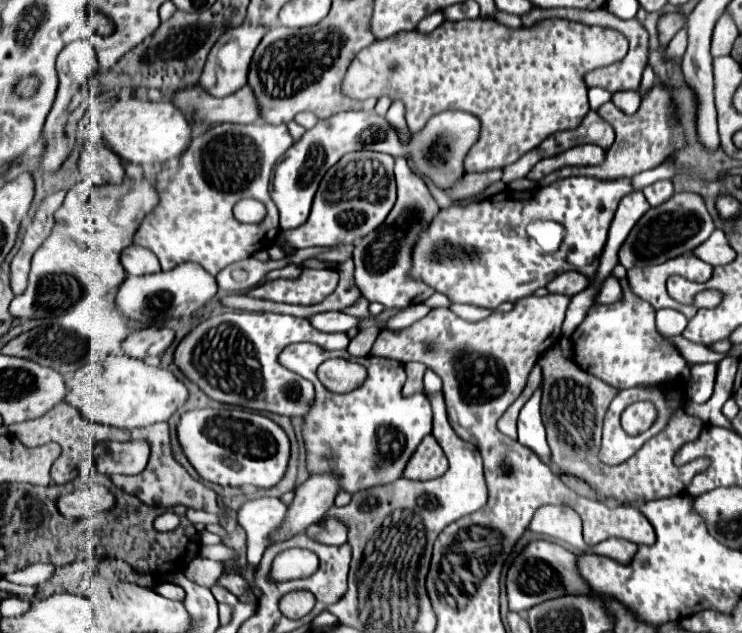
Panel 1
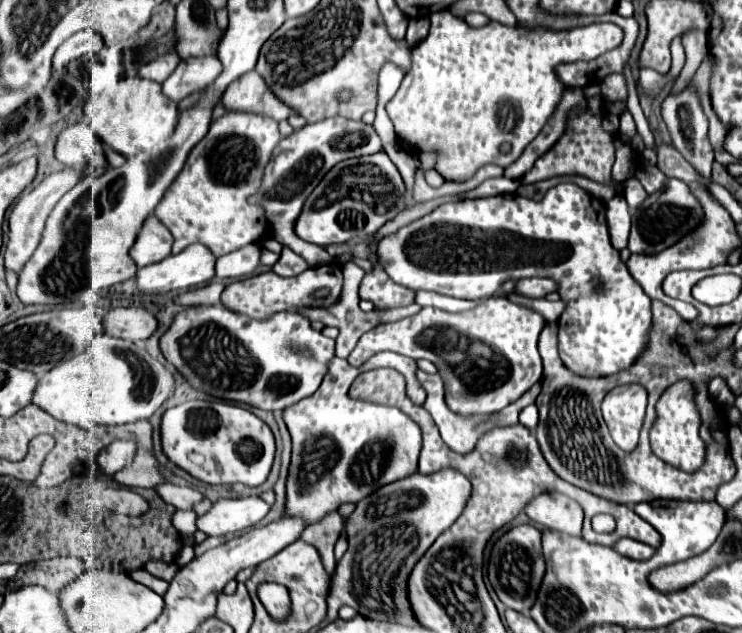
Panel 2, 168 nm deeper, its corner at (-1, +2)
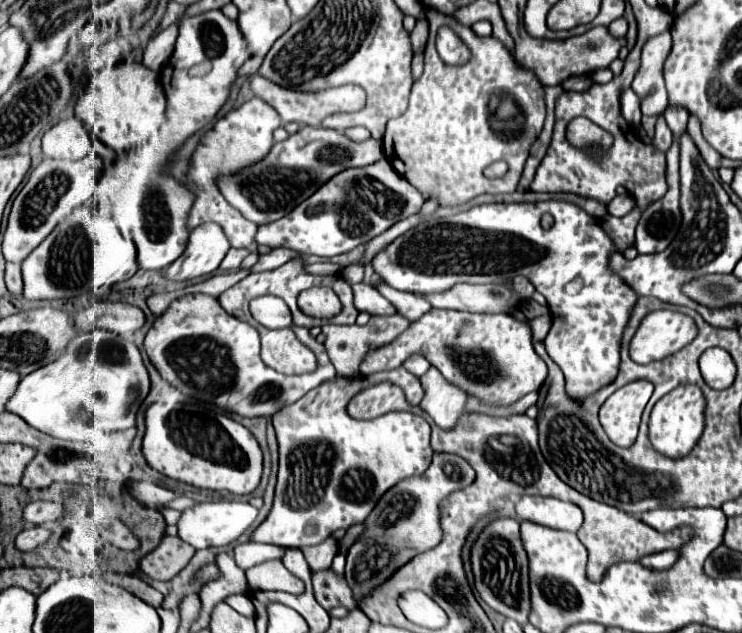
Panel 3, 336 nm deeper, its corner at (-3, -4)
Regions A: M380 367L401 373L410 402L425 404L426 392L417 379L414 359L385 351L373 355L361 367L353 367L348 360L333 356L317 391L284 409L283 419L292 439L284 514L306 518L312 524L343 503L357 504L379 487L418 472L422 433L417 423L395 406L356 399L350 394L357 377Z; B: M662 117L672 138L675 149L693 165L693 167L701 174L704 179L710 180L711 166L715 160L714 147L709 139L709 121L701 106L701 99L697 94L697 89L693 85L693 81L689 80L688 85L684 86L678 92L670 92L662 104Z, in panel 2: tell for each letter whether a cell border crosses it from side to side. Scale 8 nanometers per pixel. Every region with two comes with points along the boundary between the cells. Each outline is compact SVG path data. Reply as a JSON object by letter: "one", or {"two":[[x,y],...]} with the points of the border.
{"A":"one","B":"one"}

